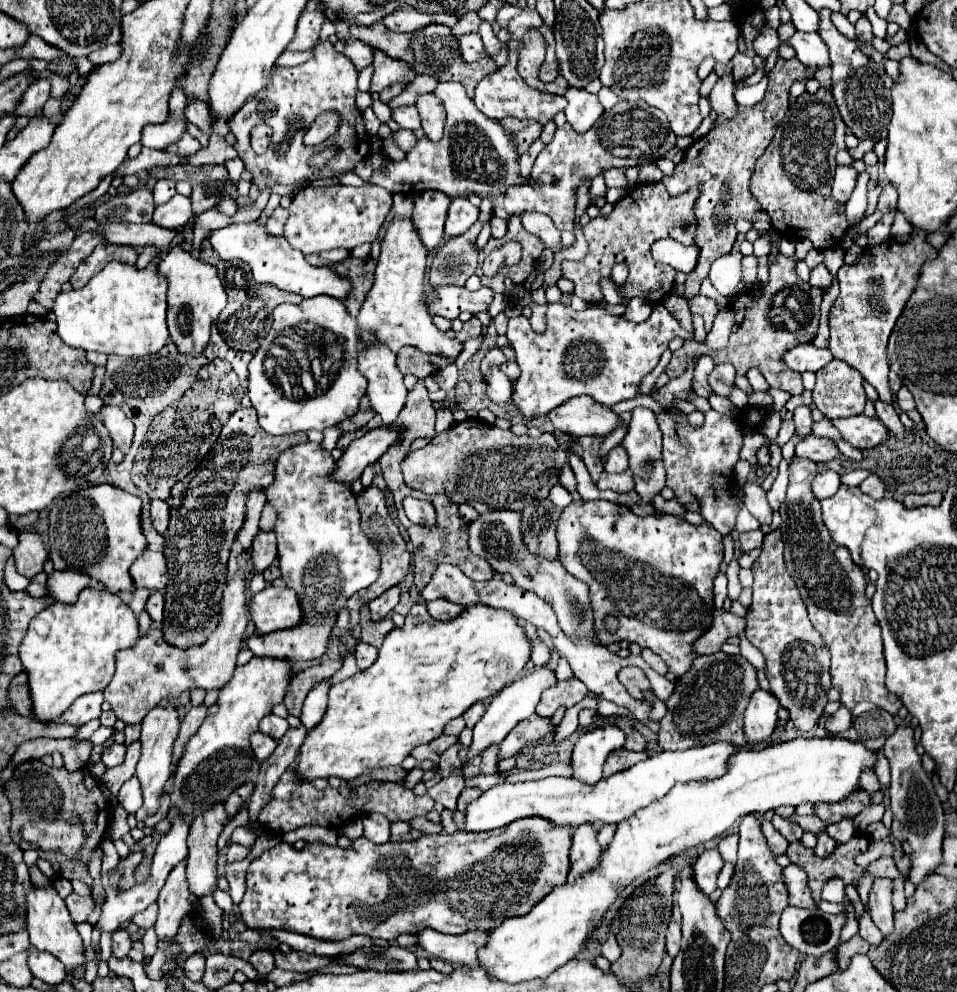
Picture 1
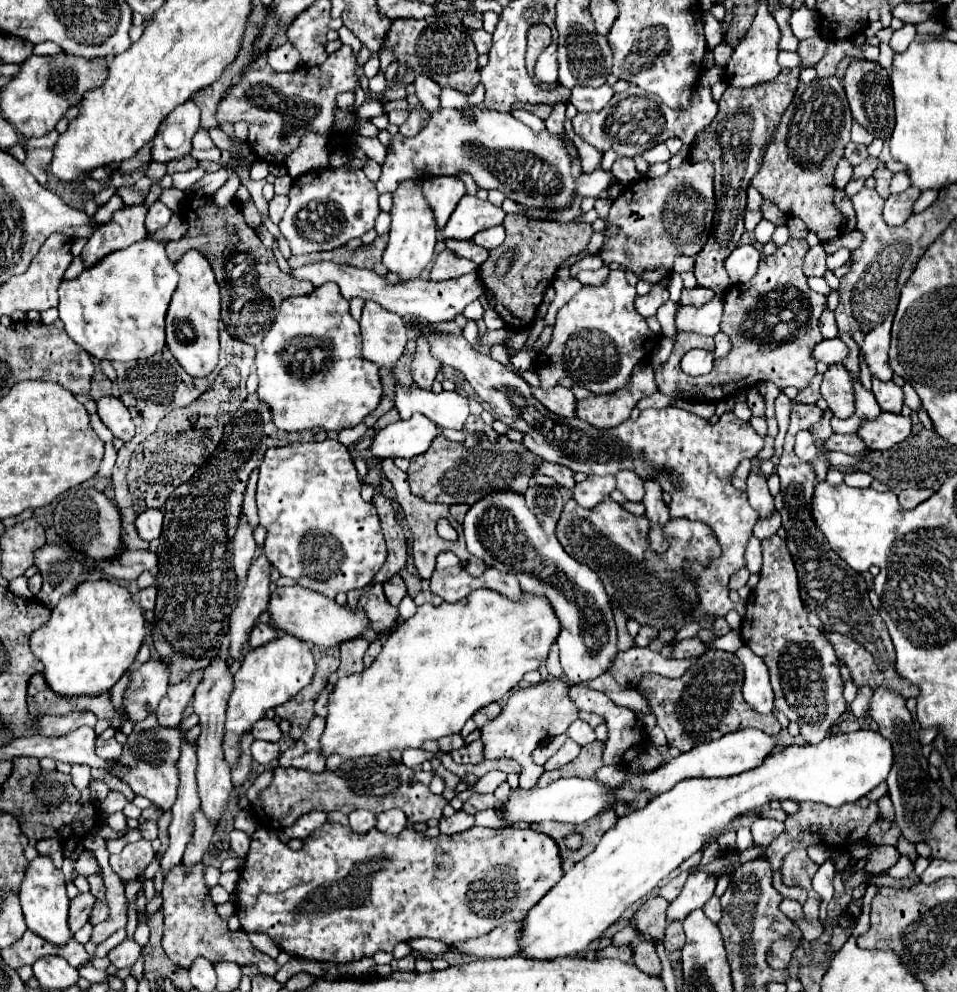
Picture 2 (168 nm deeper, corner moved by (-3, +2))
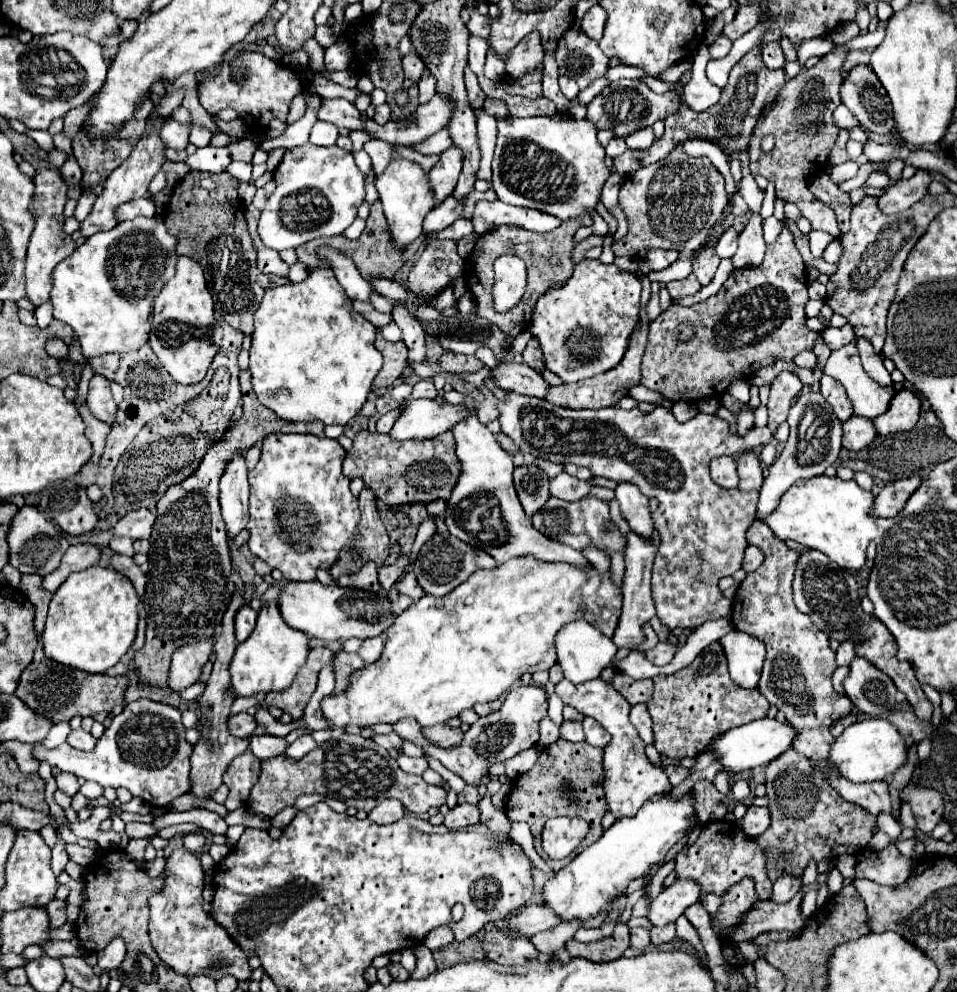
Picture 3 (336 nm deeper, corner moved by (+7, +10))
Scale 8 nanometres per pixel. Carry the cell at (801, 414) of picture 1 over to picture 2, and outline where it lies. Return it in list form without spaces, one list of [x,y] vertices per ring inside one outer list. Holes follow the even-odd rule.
[[[795,405],[791,411],[791,425],[783,443],[783,455],[777,465],[777,475],[781,477],[781,491],[775,497],[775,509],[781,513],[783,529],[787,531],[787,549],[795,561],[799,575],[799,591],[805,609],[809,611],[809,623],[815,625],[833,645],[841,665],[847,665],[855,687],[869,685],[871,689],[883,687],[891,693],[901,695],[903,699],[917,697],[919,689],[909,681],[903,681],[895,673],[895,649],[891,637],[877,609],[869,601],[867,583],[861,573],[853,571],[827,543],[821,529],[815,525],[811,515],[811,501],[817,483],[815,467],[803,463],[795,451],[795,435],[801,429],[811,429],[823,419],[823,411],[817,405]]]

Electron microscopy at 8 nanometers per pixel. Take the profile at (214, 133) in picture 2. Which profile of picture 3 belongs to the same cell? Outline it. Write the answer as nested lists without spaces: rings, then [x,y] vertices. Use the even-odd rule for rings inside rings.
[[[243,139],[243,141],[237,141],[237,143],[229,145],[229,151],[231,151],[233,159],[235,161],[245,161],[245,163],[251,163],[255,149],[257,149],[255,143],[249,141],[249,139]]]

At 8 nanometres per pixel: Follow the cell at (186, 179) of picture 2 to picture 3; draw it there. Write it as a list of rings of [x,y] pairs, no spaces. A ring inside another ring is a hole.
[[[207,145],[203,149],[197,149],[193,155],[187,157],[187,165],[191,169],[197,169],[197,171],[207,171],[211,175],[217,175],[217,173],[223,173],[229,163],[231,163],[231,153],[227,147],[219,149],[219,147],[213,147],[213,145]]]

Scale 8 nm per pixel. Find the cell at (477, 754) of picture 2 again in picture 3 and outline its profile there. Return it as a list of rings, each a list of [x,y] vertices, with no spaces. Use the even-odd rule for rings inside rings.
[[[441,723],[441,725],[435,725],[435,727],[421,727],[421,733],[429,743],[433,743],[437,747],[443,747],[443,749],[453,747],[463,739],[463,731],[453,729],[447,723]]]

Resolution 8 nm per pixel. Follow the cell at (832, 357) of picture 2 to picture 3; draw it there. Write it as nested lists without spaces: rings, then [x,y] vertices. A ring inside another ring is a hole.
[[[843,325],[843,327],[829,327],[823,331],[823,339],[829,345],[829,349],[841,349],[843,345],[849,345],[851,341],[855,341],[855,333],[853,333],[853,325]]]

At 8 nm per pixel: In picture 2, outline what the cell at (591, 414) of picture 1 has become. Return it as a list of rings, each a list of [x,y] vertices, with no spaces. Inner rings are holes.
[[[555,387],[555,389],[533,389],[533,395],[555,415],[559,417],[577,417],[577,399],[571,393],[571,389]]]

